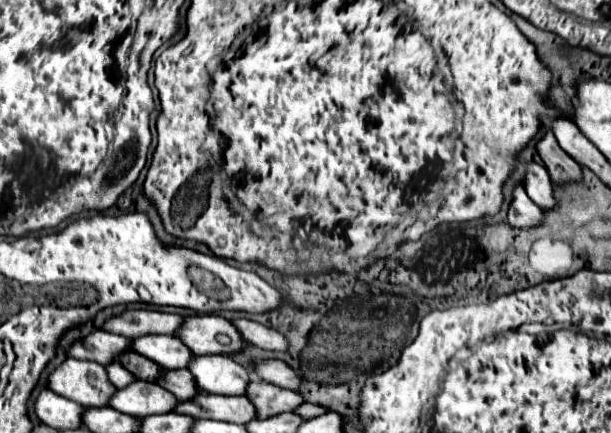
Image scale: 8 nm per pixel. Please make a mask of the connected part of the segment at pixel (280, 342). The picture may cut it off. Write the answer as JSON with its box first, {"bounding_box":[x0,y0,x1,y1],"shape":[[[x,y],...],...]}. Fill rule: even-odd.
{"bounding_box":[233,319,287,351],"shape":[[[235,319],[233,325],[239,329],[239,333],[243,335],[243,339],[247,343],[253,343],[253,345],[257,345],[261,349],[269,349],[269,351],[285,351],[287,349],[287,339],[271,327],[265,327],[251,319]]]}

